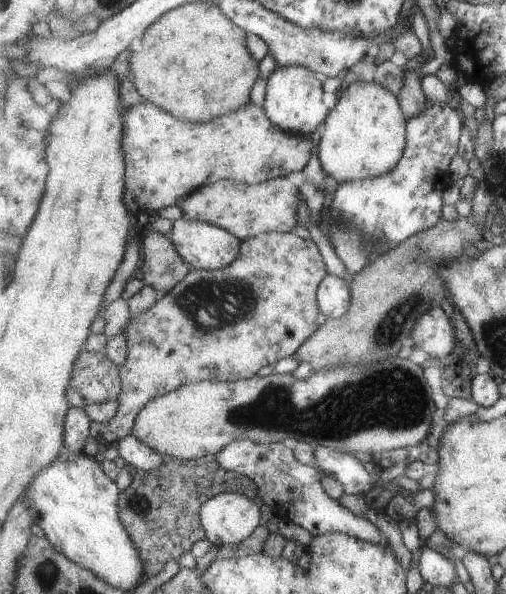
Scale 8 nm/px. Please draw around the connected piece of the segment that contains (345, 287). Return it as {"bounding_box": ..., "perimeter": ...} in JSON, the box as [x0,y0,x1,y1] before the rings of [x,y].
{"bounding_box":[319,274,353,319],"perimeter":[[[330,274],[319,289],[319,304],[328,319],[340,319],[348,315],[353,306],[351,283]]]}

